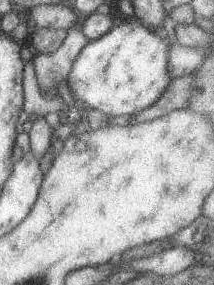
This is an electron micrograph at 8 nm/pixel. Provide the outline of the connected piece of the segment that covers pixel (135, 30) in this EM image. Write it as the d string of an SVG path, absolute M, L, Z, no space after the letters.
M138 21L117 24L103 37L84 44L66 75L65 86L78 105L107 117L127 115L148 108L162 94L171 78L167 73L166 36L142 26Z

